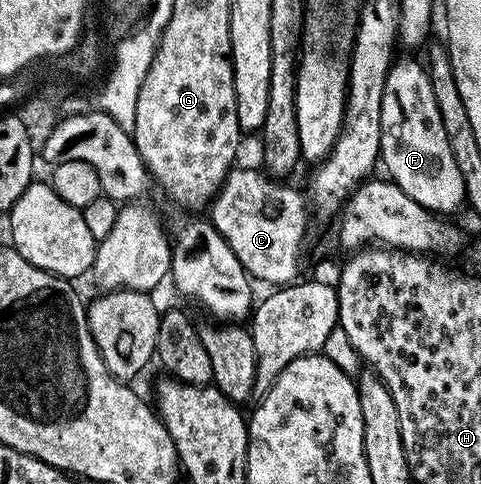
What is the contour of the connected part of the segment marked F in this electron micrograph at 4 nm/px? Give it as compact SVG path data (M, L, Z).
M397 59L388 69L386 86L382 94L382 138L380 139L379 163L384 164L387 179L397 184L414 202L437 214L452 214L465 207L462 173L450 150L450 142L446 142L446 129L442 126L442 114L438 114L438 102L434 102L432 80L428 77L428 69L416 60Z

